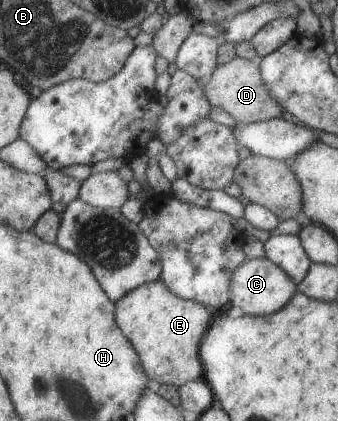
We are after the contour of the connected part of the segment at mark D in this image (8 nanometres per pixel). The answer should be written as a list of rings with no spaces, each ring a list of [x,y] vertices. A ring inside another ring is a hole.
[[[235,57],[227,64],[217,65],[211,80],[205,84],[205,96],[212,106],[219,106],[228,112],[236,122],[252,123],[281,117],[286,110],[284,106],[269,92],[268,86],[261,76],[259,60],[250,61]]]

